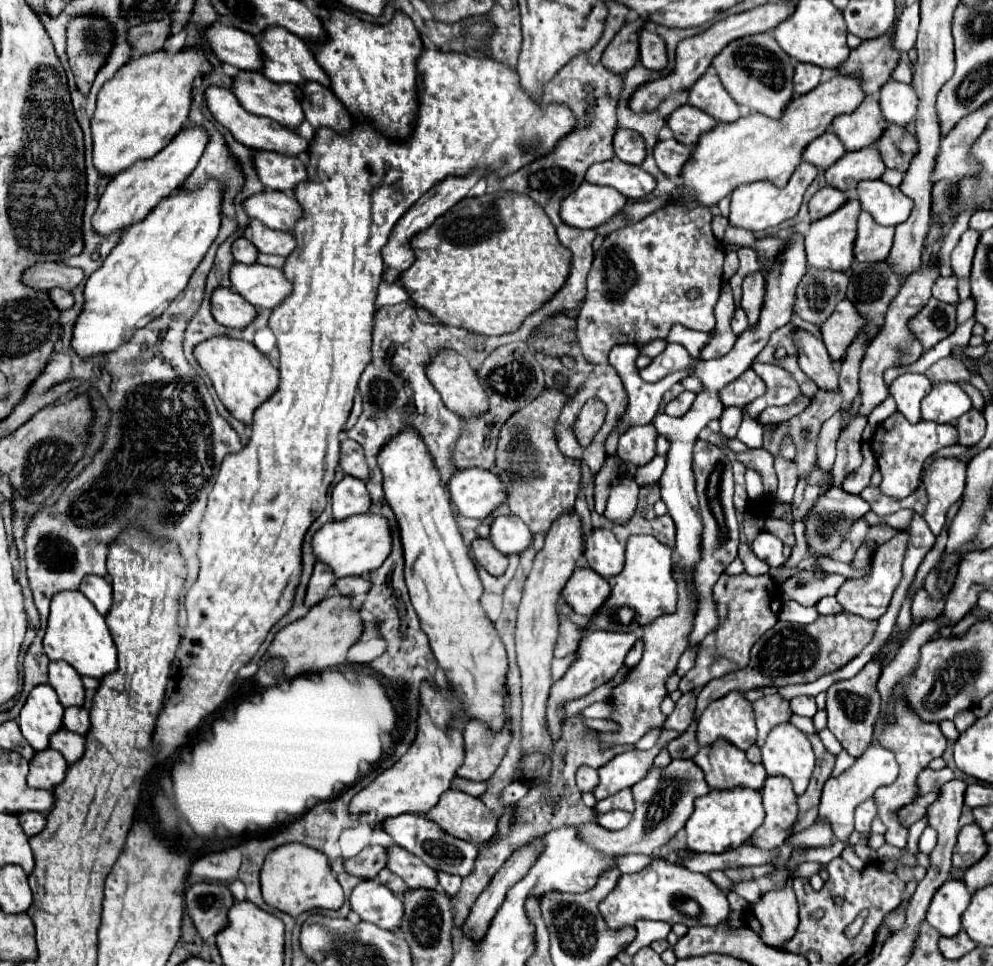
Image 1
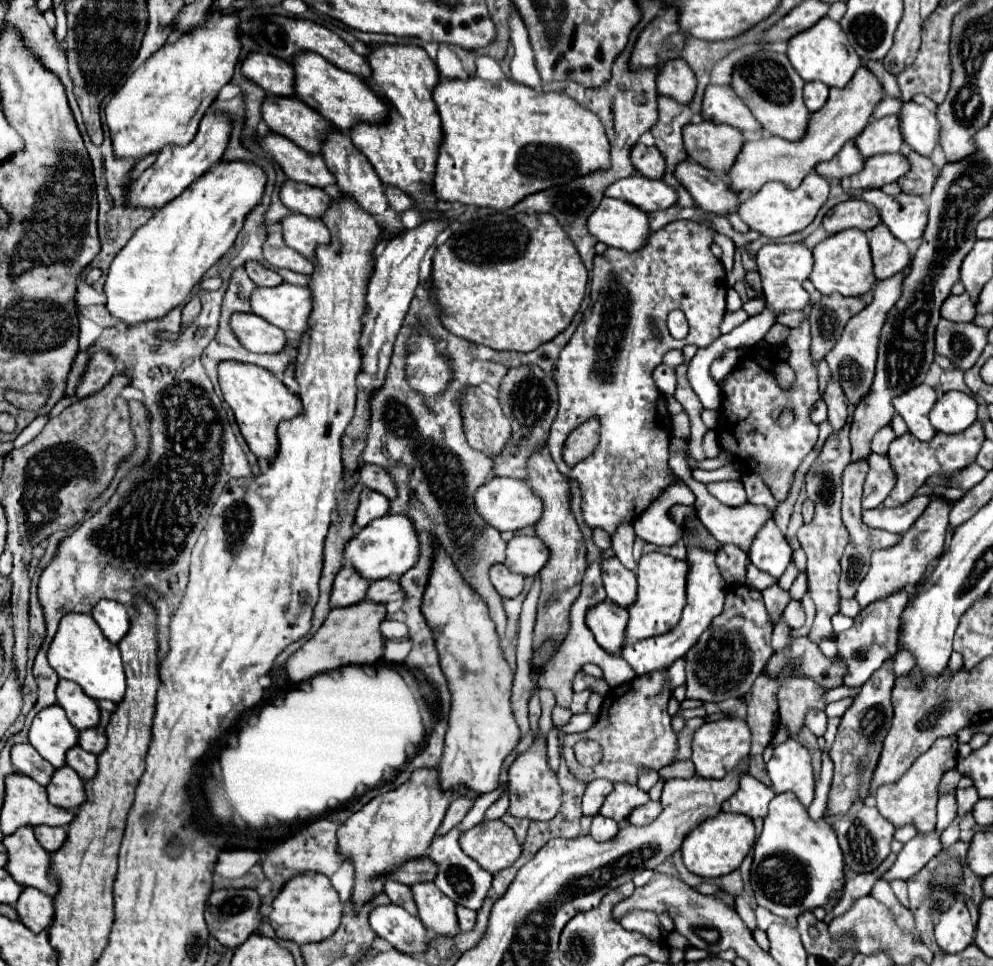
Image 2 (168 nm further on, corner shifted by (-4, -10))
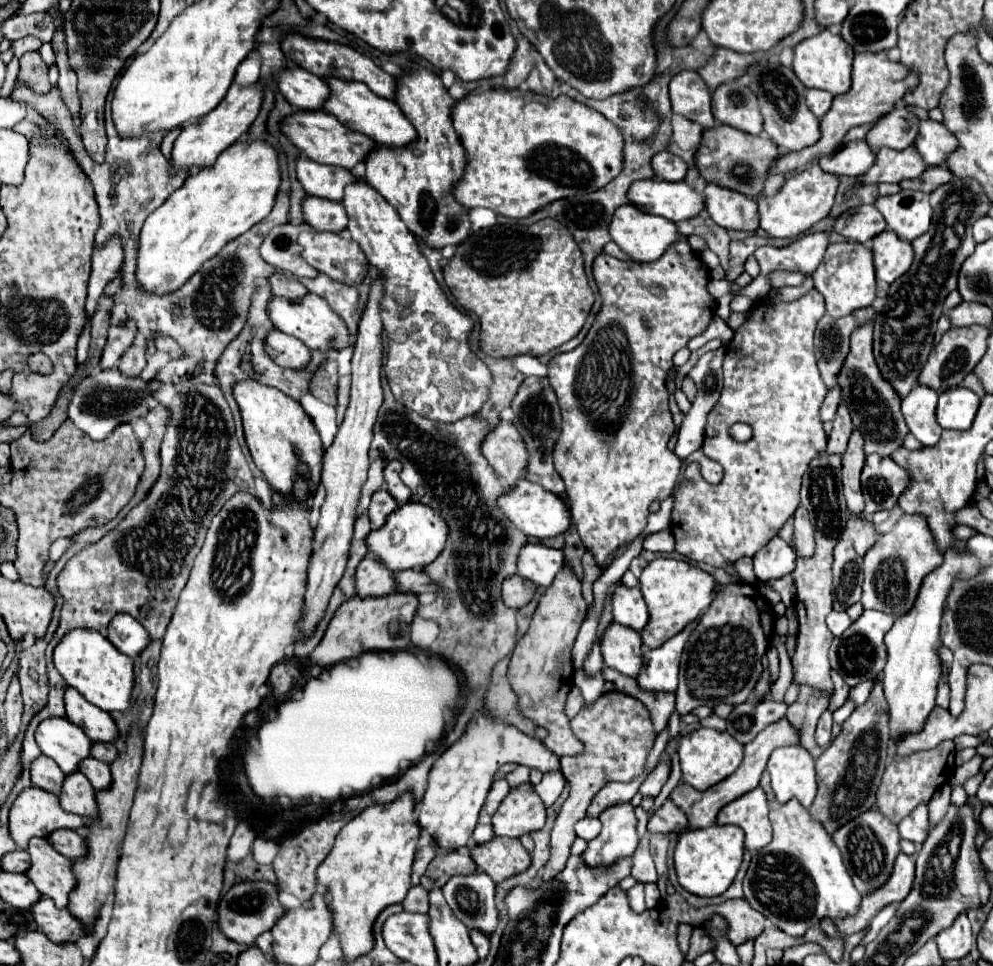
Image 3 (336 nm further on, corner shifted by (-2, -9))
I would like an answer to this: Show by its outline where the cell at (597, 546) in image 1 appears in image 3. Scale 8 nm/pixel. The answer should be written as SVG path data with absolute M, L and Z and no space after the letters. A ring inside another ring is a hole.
M618 584L612 594L612 614L616 622L634 630L642 630L648 622L648 610L640 588L628 588L624 584Z

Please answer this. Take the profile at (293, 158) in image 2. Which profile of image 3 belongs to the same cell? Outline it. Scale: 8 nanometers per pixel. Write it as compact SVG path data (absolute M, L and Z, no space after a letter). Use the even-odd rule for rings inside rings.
M302 156L296 158L296 176L308 194L328 198L334 202L342 200L344 186L354 180L354 176L348 170L318 164Z

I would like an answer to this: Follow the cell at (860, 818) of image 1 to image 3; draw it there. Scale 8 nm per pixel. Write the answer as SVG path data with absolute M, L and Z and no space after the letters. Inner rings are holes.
M870 808L864 814L860 814L858 818L846 822L846 826L840 826L832 834L832 838L842 852L844 866L848 868L848 872L854 880L854 886L858 888L860 894L866 894L866 892L882 886L888 880L892 866L894 866L894 858L900 852L900 846L898 846L900 836L898 836L896 824L892 824L886 816L882 816L878 812L878 808Z

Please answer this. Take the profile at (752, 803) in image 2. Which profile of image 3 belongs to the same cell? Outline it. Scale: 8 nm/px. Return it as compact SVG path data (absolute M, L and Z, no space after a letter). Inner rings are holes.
M758 786L746 796L736 798L718 812L716 824L736 824L746 834L746 848L758 850L772 840L772 826L768 820L768 800Z

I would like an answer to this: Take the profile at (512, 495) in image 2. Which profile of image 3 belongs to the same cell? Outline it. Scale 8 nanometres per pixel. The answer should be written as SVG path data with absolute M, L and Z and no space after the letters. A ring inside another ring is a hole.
M518 480L516 486L512 486L506 494L498 496L498 508L506 514L506 518L510 518L510 522L514 526L518 526L518 530L522 530L526 536L536 536L536 538L550 538L556 534L562 534L568 530L570 526L570 512L566 508L566 504L562 502L562 498L558 494L552 494L548 490L544 490L538 484L532 484L528 480Z

